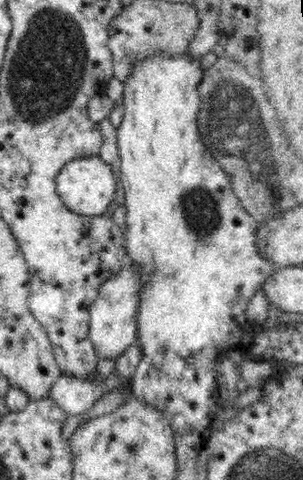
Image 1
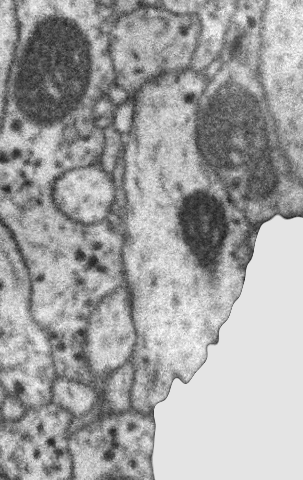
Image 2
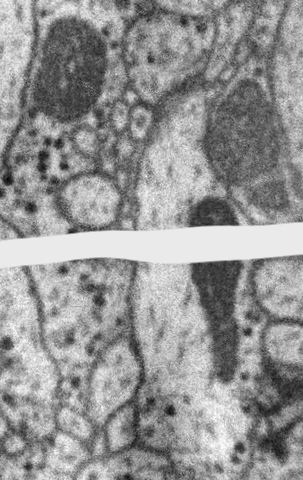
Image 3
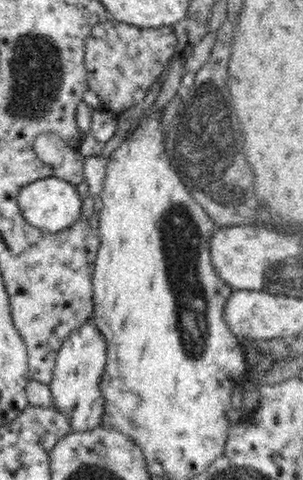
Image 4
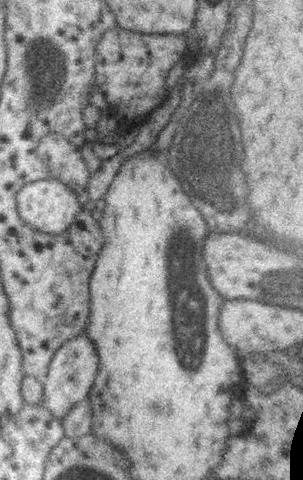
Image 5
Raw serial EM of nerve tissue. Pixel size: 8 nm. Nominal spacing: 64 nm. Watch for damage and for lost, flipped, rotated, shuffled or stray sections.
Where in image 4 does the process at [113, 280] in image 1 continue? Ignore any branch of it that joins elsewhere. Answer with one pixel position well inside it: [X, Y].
[83, 357]

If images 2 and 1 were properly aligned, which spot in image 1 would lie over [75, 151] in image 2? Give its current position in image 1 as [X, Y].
[70, 143]

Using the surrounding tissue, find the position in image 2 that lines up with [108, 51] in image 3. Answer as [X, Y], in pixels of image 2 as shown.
[90, 47]

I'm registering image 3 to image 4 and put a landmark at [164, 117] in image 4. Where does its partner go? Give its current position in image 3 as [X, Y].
[200, 112]

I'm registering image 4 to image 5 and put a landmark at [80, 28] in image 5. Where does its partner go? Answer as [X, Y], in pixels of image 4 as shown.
[68, 24]

